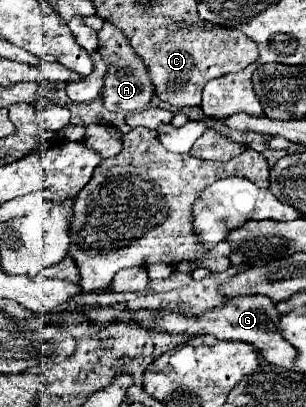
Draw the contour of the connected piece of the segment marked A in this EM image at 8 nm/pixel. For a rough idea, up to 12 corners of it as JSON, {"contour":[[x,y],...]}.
{"contour":[[105,23],[97,35],[109,65],[103,105],[143,111],[153,97],[143,61],[123,33]]}

